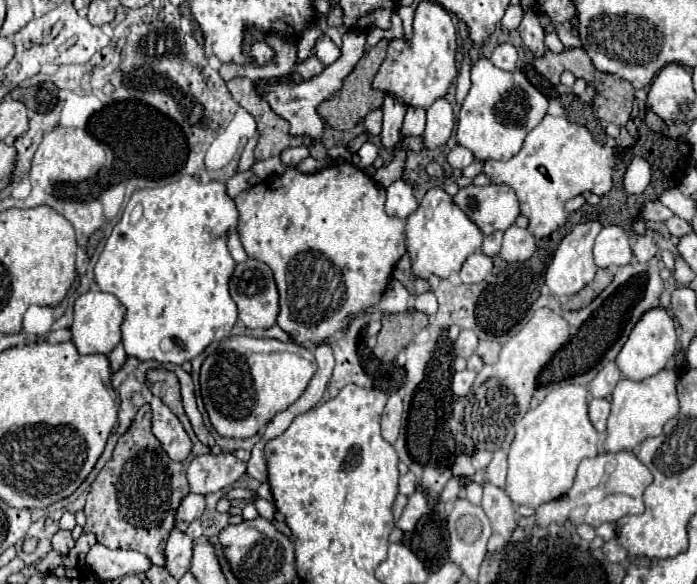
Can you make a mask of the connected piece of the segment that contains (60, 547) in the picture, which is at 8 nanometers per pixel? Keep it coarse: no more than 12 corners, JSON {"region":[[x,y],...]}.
{"region":[[58,530],[52,536],[52,548],[68,554],[74,546],[70,530]]}

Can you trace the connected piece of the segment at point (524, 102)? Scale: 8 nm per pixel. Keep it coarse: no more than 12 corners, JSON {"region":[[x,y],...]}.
{"region":[[486,56],[458,116],[458,144],[510,160],[548,98]]}

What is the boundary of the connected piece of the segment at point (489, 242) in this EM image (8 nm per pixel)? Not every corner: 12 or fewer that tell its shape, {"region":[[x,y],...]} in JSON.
{"region":[[502,232],[484,238],[482,252],[496,256],[502,246]]}

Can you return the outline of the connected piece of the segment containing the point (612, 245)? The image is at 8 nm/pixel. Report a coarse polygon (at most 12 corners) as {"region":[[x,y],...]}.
{"region":[[620,226],[596,236],[594,262],[600,268],[626,266],[634,258]]}

